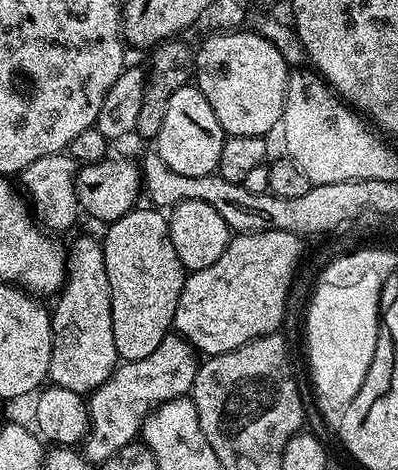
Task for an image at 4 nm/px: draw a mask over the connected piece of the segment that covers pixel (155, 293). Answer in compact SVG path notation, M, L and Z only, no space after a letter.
M136 208L110 223L101 234L103 255L105 256L105 276L109 276L109 292L111 293L111 311L113 312L113 344L117 344L117 352L123 362L145 360L149 352L154 352L157 344L172 333L177 300L181 296L181 288L185 284L188 271L184 270L177 256L177 248L173 248L173 240L169 236L167 218L158 209Z

